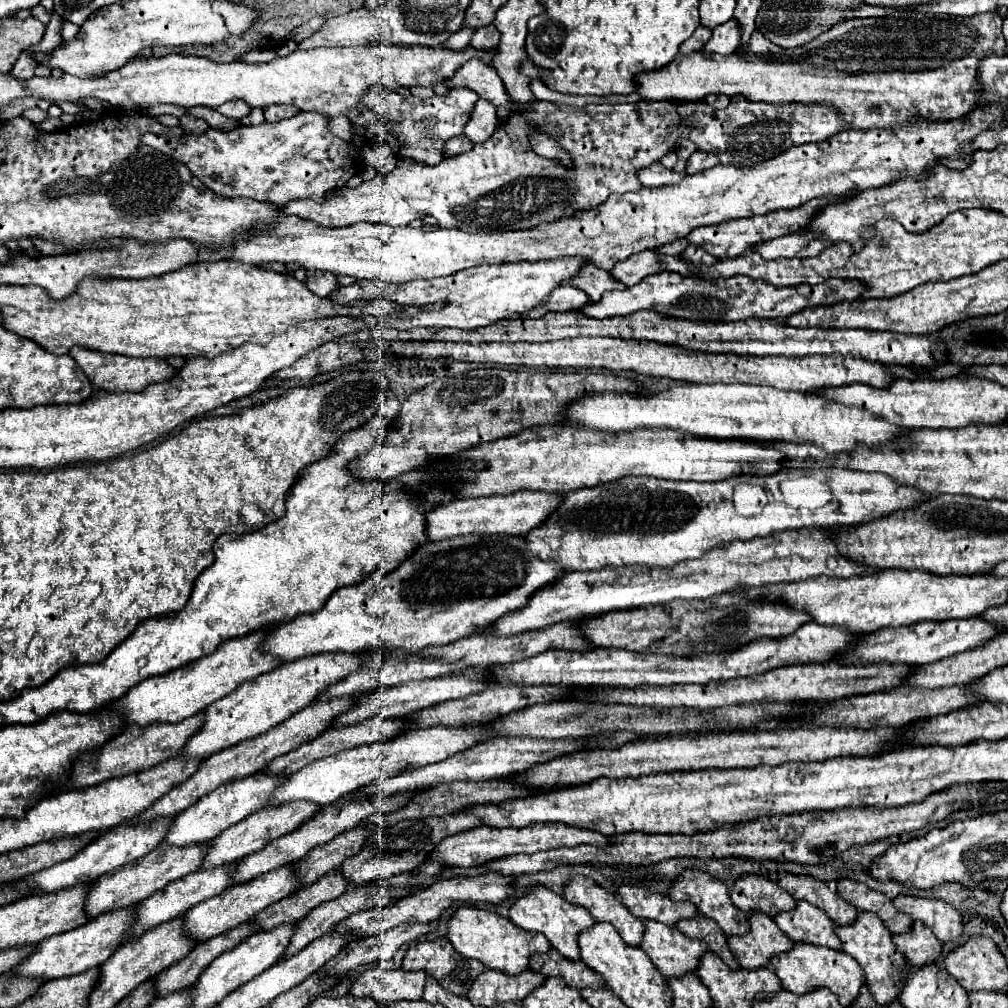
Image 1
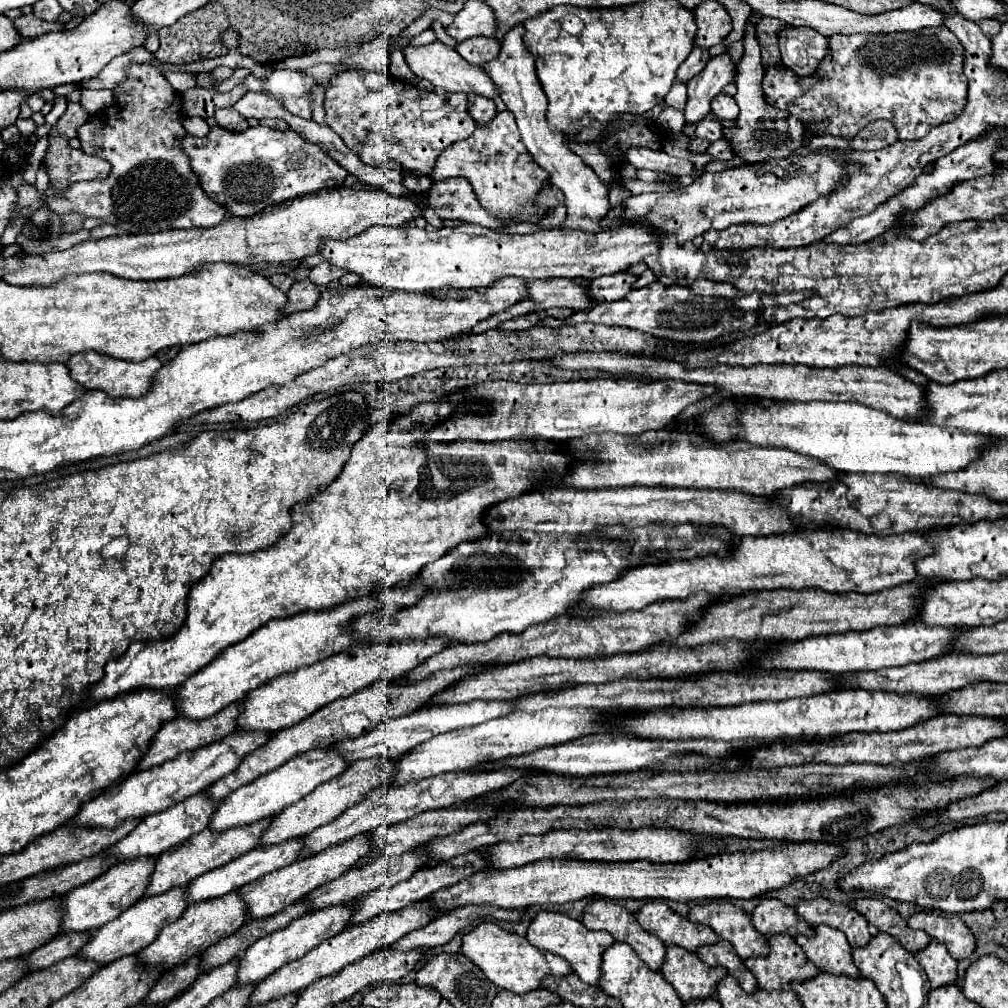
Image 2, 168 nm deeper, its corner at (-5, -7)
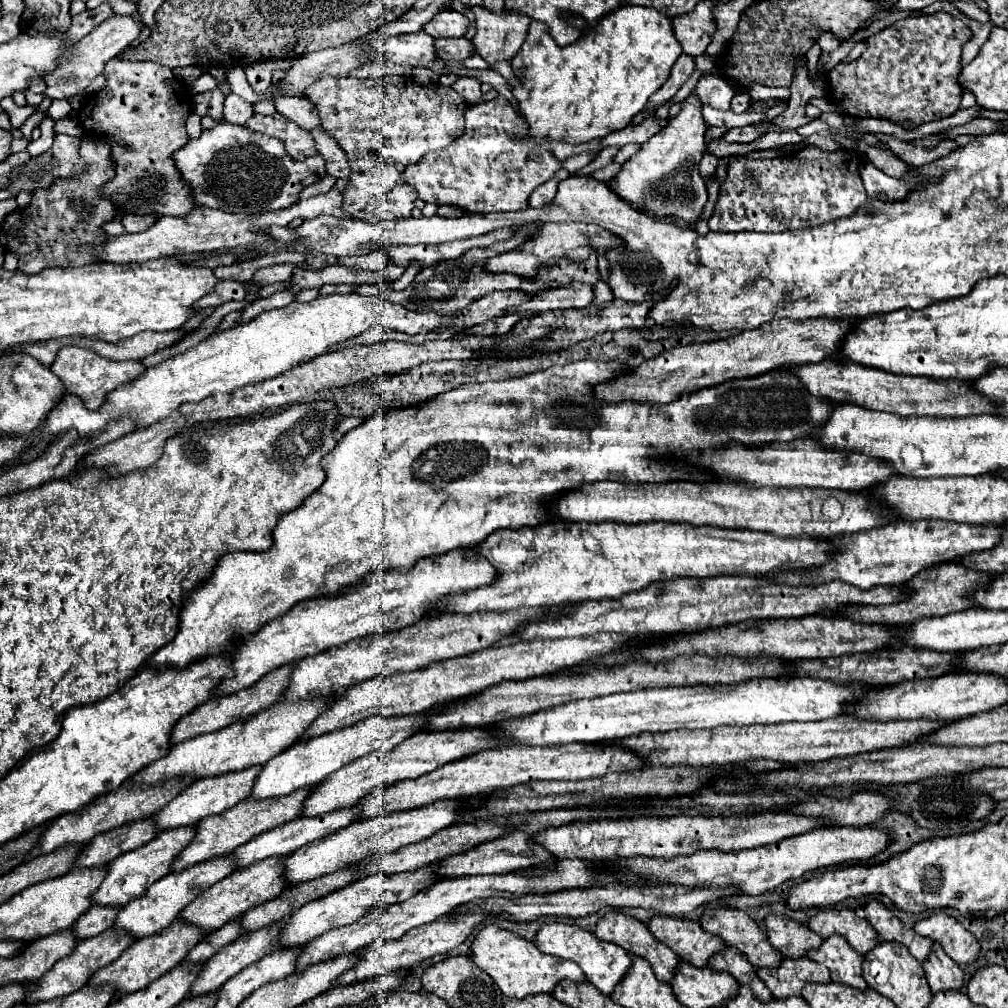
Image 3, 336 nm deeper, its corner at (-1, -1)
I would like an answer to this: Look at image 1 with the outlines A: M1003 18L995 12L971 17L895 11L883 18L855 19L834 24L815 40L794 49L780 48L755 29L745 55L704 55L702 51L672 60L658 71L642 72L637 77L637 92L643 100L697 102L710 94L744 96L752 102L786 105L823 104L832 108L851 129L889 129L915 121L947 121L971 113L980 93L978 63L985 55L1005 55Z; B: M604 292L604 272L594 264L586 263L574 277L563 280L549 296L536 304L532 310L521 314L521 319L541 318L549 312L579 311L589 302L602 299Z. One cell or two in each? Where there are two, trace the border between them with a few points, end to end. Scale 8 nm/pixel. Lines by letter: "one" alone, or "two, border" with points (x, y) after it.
A: one
B: two, border (561, 285), (569, 284), (573, 287), (578, 287), (590, 301)

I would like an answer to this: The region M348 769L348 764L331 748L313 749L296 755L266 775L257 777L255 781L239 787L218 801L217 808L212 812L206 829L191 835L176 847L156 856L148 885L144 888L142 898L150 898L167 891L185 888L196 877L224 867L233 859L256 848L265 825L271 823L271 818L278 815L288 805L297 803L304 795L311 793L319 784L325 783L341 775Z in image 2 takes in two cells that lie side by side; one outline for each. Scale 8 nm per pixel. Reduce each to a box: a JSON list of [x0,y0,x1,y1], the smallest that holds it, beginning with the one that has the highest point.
[[206,748,348,834],[142,818,271,898]]

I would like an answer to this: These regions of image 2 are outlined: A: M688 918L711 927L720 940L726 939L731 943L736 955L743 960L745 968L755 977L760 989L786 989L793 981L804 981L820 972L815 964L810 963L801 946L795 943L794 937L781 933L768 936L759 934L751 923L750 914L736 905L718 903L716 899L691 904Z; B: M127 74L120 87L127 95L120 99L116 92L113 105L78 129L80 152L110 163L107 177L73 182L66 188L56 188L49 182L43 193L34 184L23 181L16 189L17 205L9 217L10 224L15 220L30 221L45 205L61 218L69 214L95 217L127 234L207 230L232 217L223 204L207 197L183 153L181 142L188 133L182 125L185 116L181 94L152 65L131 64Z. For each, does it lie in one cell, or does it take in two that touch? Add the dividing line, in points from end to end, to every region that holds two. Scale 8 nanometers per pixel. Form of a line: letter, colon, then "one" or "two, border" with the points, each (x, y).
A: two, border (768, 936), (768, 950), (765, 955), (748, 957), (743, 960)
B: one

